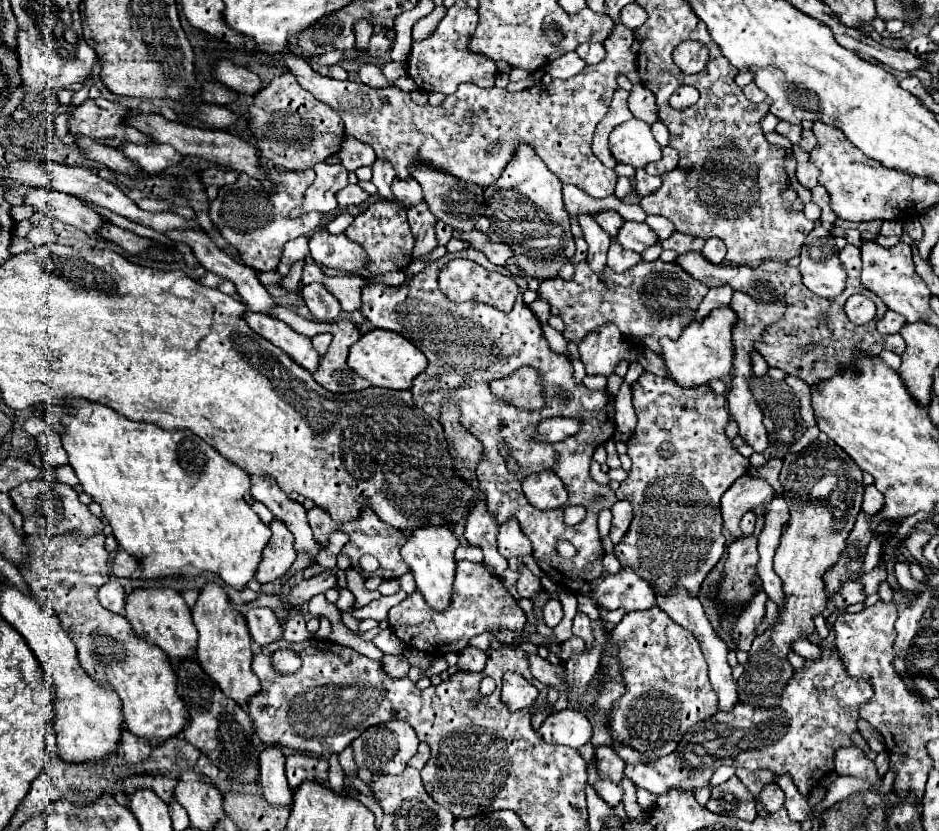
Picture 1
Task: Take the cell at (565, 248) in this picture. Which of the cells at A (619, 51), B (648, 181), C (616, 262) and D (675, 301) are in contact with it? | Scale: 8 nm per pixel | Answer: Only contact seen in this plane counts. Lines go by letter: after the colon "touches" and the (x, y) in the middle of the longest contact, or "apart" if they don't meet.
A: touches (537, 154)
B: apart
C: apart
D: touches (549, 279)

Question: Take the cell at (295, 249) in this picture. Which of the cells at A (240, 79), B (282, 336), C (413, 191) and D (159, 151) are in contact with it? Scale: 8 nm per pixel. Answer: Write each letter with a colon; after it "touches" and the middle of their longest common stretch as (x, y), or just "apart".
A: apart
B: apart
C: apart
D: apart

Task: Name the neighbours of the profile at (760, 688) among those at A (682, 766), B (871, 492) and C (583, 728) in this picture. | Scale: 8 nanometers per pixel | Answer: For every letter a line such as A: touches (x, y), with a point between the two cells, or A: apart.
A: touches (779, 699)
B: touches (862, 498)
C: apart

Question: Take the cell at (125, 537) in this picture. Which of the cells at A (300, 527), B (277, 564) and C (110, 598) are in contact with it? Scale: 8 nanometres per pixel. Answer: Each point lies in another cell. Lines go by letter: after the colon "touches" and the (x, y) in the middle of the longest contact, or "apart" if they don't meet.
A: touches (250, 483)
B: touches (262, 551)
C: apart

